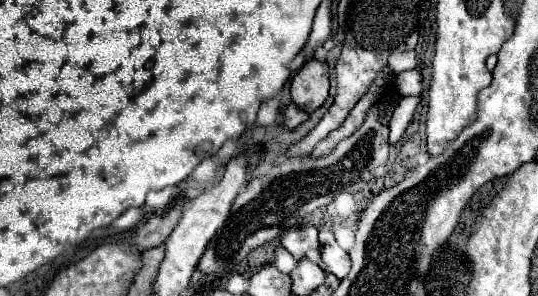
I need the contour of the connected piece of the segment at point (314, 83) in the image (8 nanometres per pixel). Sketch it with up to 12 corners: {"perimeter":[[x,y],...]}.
{"perimeter":[[306,61],[290,85],[292,101],[306,113],[328,97],[330,67]]}

